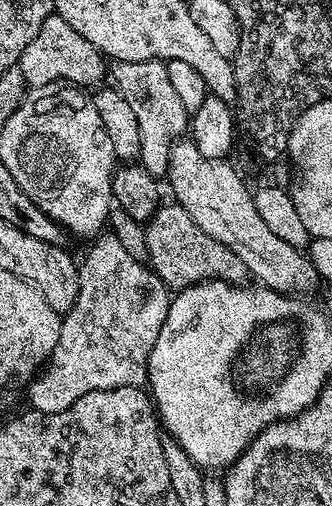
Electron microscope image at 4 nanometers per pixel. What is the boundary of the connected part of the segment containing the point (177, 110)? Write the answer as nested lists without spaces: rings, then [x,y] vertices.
[[[118,61],[111,66],[110,77],[130,103],[134,115],[138,115],[138,129],[142,135],[139,164],[160,179],[168,172],[170,155],[177,141],[190,129],[190,111],[182,107],[182,99],[170,84],[170,71],[162,61]]]

